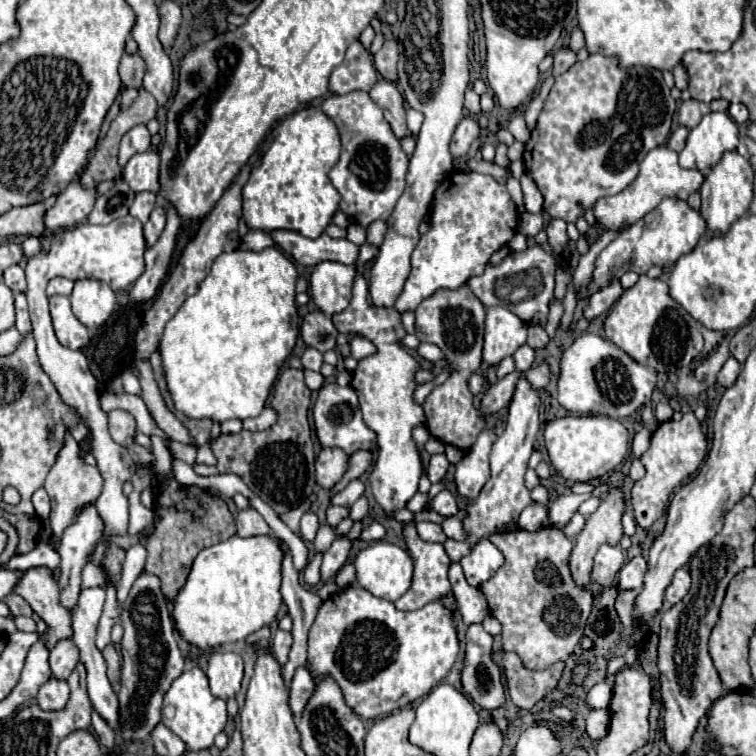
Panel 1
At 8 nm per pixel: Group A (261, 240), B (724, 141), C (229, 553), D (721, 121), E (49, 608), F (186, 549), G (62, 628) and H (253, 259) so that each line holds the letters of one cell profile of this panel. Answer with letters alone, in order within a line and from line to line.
A
B D
C
E G
F
H

